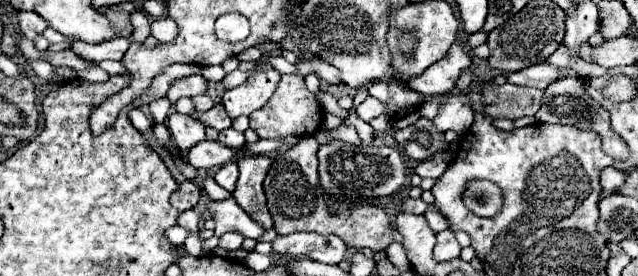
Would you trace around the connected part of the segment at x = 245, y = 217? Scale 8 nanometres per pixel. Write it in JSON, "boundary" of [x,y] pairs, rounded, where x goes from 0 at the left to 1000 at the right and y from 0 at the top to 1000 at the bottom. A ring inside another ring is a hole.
{"boundary":[[[364,714],[354,721],[354,728],[345,728],[345,736],[329,728],[326,757],[332,772],[332,793],[339,801],[335,844],[342,859],[357,844],[357,837],[370,837],[370,844],[376,844],[382,859],[408,866],[414,851],[414,837],[417,837],[404,801],[398,801],[389,772],[382,772],[376,757],[376,743]]]}

